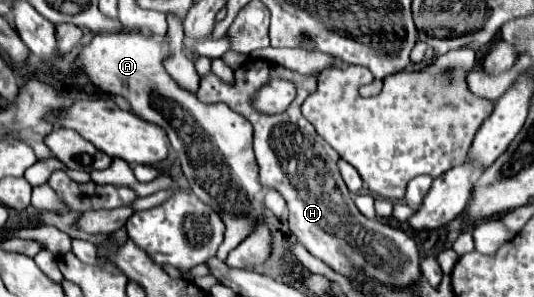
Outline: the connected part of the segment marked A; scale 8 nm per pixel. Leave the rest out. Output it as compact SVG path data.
M129 30L129 32L119 32L119 34L99 32L99 34L95 34L95 38L91 40L89 46L81 48L77 60L83 68L83 74L93 84L97 84L103 92L127 98L135 114L139 114L147 122L161 126L167 132L169 142L171 142L173 150L177 152L183 174L185 174L193 194L199 200L203 200L205 204L209 204L211 208L215 208L215 212L219 212L219 216L223 218L223 222L227 226L225 240L217 250L217 258L221 262L225 262L227 254L237 244L241 244L241 240L245 236L249 236L249 232L255 228L257 220L261 218L261 210L263 210L263 202L257 200L257 192L261 190L261 184L257 180L257 164L255 164L255 156L253 156L253 126L243 116L239 116L237 112L227 108L225 104L203 104L197 100L195 94L177 86L177 82L171 80L171 76L165 72L165 68L161 64L167 54L169 54L169 48L165 42L159 42L141 30Z

